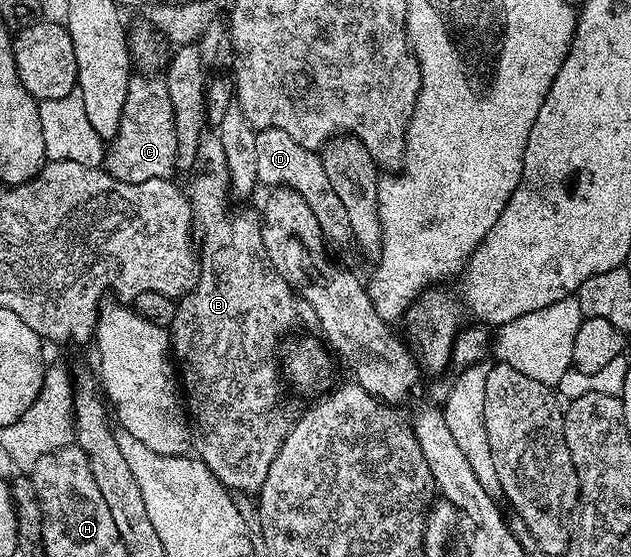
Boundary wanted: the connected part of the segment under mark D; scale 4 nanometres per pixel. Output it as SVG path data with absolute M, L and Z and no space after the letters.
M264 129L256 137L256 173L259 184L267 183L270 189L287 187L304 197L316 221L320 221L322 235L331 248L351 246L352 225L348 221L348 209L344 209L340 197L336 197L336 189L328 182L319 152L304 149L304 145L284 133L284 129Z

